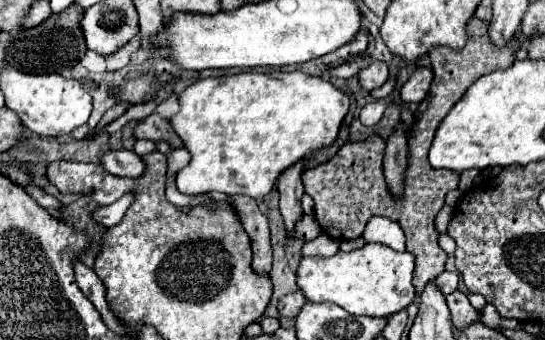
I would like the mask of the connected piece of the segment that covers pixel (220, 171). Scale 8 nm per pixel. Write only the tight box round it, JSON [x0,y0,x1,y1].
[171,72,349,200]

